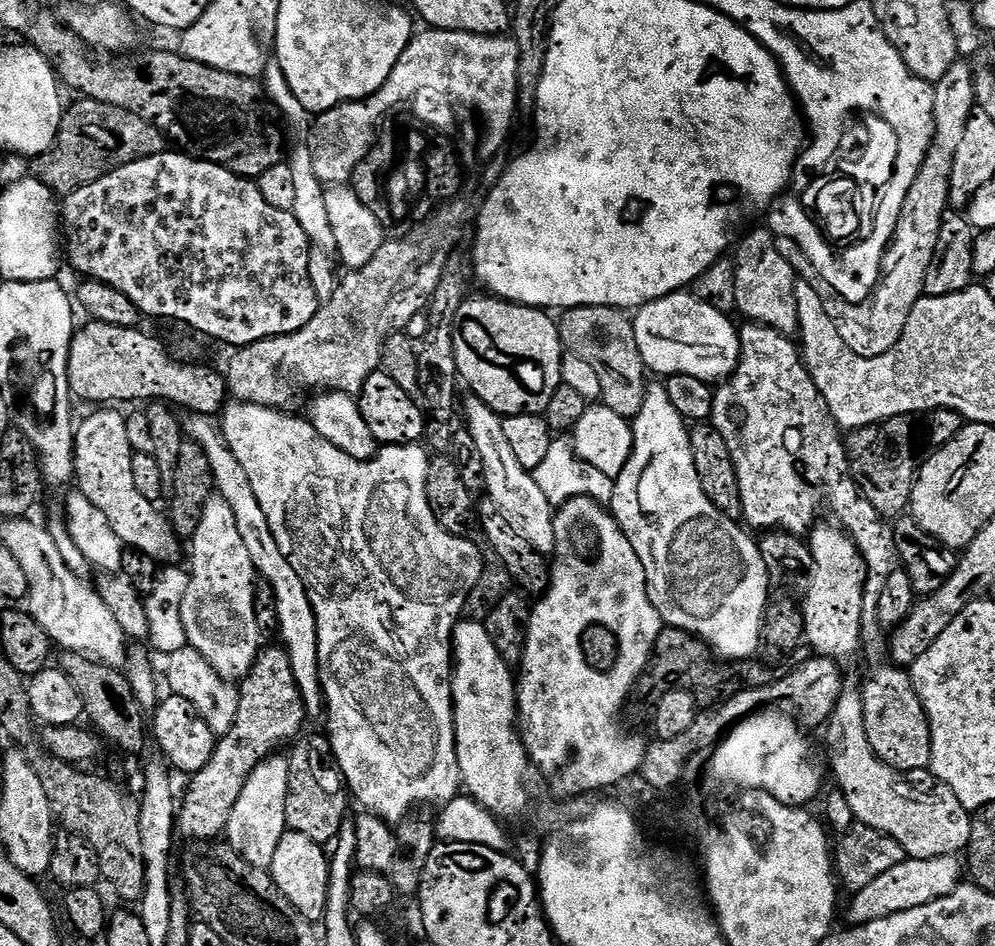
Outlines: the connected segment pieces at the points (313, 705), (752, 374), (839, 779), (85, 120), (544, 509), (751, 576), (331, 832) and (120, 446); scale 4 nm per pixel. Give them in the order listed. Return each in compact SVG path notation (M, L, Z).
M197 412L185 415L182 420L185 437L191 443L202 446L206 458L210 458L212 483L215 491L230 502L234 510L234 518L238 521L238 530L242 533L242 542L250 554L250 562L254 562L259 579L273 587L278 604L278 622L280 623L279 639L283 642L291 662L295 684L302 694L304 708L311 719L323 717L325 713L324 691L321 686L320 663L318 662L318 626L312 603L308 597L309 590L298 578L294 566L286 562L286 554L278 550L278 542L274 542L274 534L270 534L270 522L266 522L266 514L262 514L262 506L258 506L258 498L250 487L250 478L246 470L234 458L230 446L224 440L221 425L206 414Z
M748 322L743 326L745 328L739 329L740 361L736 371L715 389L710 419L711 425L725 438L734 470L737 471L743 523L749 529L780 529L803 537L811 533L817 523L816 515L825 504L841 520L837 521L856 544L867 571L877 572L877 577L880 578L887 576L898 560L893 525L880 516L878 510L874 510L874 506L856 487L856 480L850 471L850 457L842 436L840 440L841 429L830 414L818 386L814 386L814 378L804 365L797 341L776 328L767 328L764 324Z
M841 691L836 708L828 718L827 732L828 756L832 759L832 772L836 775L835 787L842 794L846 794L846 802L850 802L850 810L854 810L859 823L894 838L894 842L903 846L905 857L913 860L960 856L967 849L973 813L969 812L966 806L962 806L954 790L950 790L950 786L943 784L937 776L932 775L931 771L900 772L896 768L891 768L886 762L882 762L878 754L874 754L870 746L870 738L866 738L864 697L859 691Z
M87 98L68 104L60 117L60 132L52 143L52 149L31 161L31 175L44 183L60 198L74 194L90 182L98 182L106 174L118 170L135 160L150 158L165 151L166 137L150 122L130 110L103 104Z
M469 395L467 399L464 410L462 404L462 412L468 415L466 431L470 438L474 438L474 443L478 445L478 450L482 454L482 462L486 466L484 487L487 499L492 500L494 506L498 506L502 518L507 518L510 526L521 538L526 538L530 546L545 554L555 553L554 505L546 498L546 494L542 494L542 489L538 487L538 482L532 477L531 472L527 472L518 463L518 457L514 455L514 449L510 447L510 441L506 439L506 433L502 430L502 418L499 414L482 403L477 396Z
M660 382L649 383L648 397L644 399L644 405L640 413L631 421L632 425L632 454L622 474L615 477L612 485L612 503L610 511L616 517L618 526L630 538L630 546L634 546L634 554L642 562L642 570L646 570L646 582L648 583L648 593L662 609L667 623L674 628L680 628L683 632L691 632L692 635L700 637L709 649L721 661L724 662L744 662L755 657L759 650L760 627L764 621L764 610L770 603L770 589L767 576L766 565L759 552L759 546L755 539L748 537L749 533L737 521L730 519L726 514L720 513L718 506L710 502L702 490L702 482L699 480L698 470L695 469L694 454L691 453L691 438L689 436L689 425L680 416L678 410L674 408L670 397L667 394L665 385Z
M327 735L307 736L295 741L293 752L288 756L287 831L306 834L306 838L314 838L314 842L328 846L349 819L350 793Z
M96 410L93 416L79 421L75 429L76 445L74 450L75 487L102 514L106 514L106 522L118 534L118 538L129 549L146 554L156 560L160 566L176 566L180 561L181 537L172 529L172 521L156 509L151 500L142 498L138 485L134 482L134 455L130 441L126 438L125 413L112 412L116 410Z

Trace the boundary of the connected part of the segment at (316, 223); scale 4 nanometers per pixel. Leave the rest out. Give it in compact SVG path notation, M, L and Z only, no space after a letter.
M272 62L263 69L262 83L265 92L268 93L269 100L272 101L273 109L278 113L279 119L282 121L283 127L290 137L290 155L287 157L286 162L294 174L294 195L298 198L294 201L294 210L291 215L300 223L301 230L299 229L299 231L303 233L305 237L308 235L309 238L313 240L311 243L315 245L315 247L324 248L329 254L335 253L337 249L334 240L334 230L330 228L330 214L326 210L326 198L324 197L326 188L325 185L321 184L318 174L314 174L314 162L316 158L313 145L310 143L310 133L314 128L313 113L308 112L306 106L302 106L302 102L298 102L298 98L294 98L294 90L290 90L290 82L286 82L286 74L282 74L279 64Z

